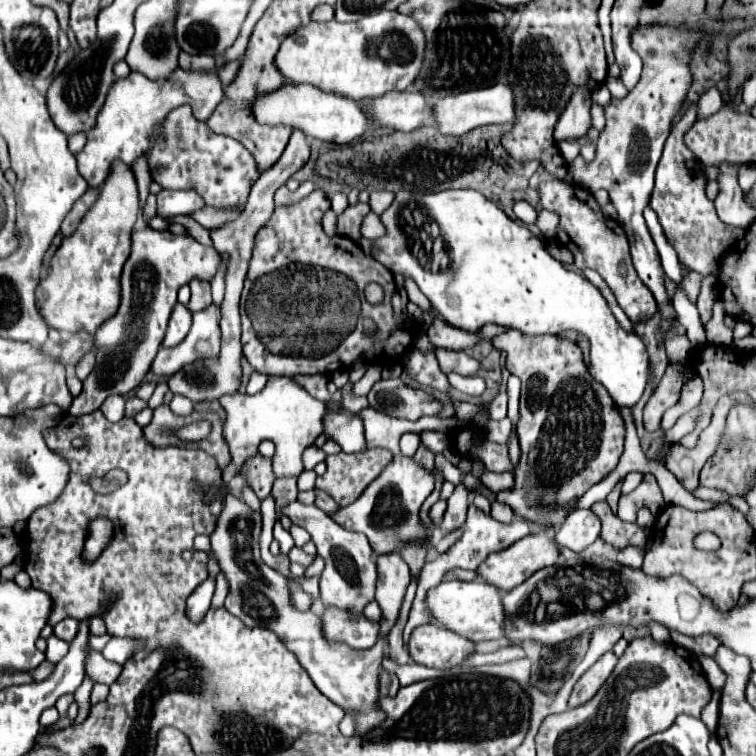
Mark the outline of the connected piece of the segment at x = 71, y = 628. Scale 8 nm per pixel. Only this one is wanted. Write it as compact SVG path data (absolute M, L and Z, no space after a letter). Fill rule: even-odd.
M64 618L62 622L58 622L58 624L54 626L54 636L62 638L62 640L66 640L66 642L72 642L74 636L78 634L78 626L80 626L78 620L74 620L74 618Z

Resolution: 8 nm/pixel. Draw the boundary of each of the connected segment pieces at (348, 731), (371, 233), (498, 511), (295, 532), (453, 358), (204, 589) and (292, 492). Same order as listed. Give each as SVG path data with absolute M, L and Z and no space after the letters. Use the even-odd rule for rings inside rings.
M348 710L346 716L344 716L344 720L340 722L340 732L344 736L352 736L356 732L356 714L352 710Z
M370 212L362 220L360 232L362 232L364 238L380 238L384 234L384 226L382 226L382 222L378 222L378 216L374 212Z
M496 502L492 504L492 516L494 516L498 522L506 522L506 524L510 524L510 522L516 518L508 506L502 506L502 504L496 506Z
M296 524L290 528L290 534L292 534L292 538L294 538L294 542L296 542L296 546L298 546L298 548L302 548L304 544L308 544L308 542L310 542L310 534L308 534L304 528L296 526Z
M438 350L438 362L440 370L444 374L448 372L458 372L462 376L466 374L476 374L480 368L480 362L468 356L466 352L450 352L450 350Z
M206 578L202 582L202 586L198 586L198 590L194 590L194 594L188 597L188 610L186 614L190 614L192 622L200 622L202 614L206 614L206 610L210 608L210 600L214 596L214 578Z
M290 478L290 482L282 482L276 480L274 488L272 488L272 496L276 500L276 506L282 506L282 502L292 502L298 496L298 488L296 488L296 478Z

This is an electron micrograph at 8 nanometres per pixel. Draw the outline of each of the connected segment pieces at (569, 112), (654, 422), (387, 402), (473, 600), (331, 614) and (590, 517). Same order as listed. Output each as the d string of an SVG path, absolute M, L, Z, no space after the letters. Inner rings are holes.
M580 86L572 98L568 100L566 108L562 110L558 122L556 122L556 130L554 130L554 138L566 140L566 138L580 138L588 132L590 124L590 90Z
M668 364L668 370L666 370L660 386L656 388L656 392L652 394L652 398L648 400L648 404L644 408L644 428L646 430L655 431L660 428L662 414L678 402L682 382L684 382L684 378L680 374L680 366Z
M400 378L378 380L368 392L370 406L396 418L418 420L420 416L436 416L440 404L424 390L408 388Z
M484 580L442 582L442 586L436 586L428 592L428 606L436 624L442 624L474 642L506 638L506 610L502 606L502 590L486 584Z
M326 608L322 620L324 620L324 634L330 640L340 640L354 648L370 648L380 640L380 624L368 622L364 616L350 620L346 618L346 612Z
M572 510L556 534L556 542L582 552L600 536L600 520L592 510Z

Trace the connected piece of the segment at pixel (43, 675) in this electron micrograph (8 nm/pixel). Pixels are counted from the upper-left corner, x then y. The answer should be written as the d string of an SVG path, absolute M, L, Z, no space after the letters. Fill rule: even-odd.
M44 660L40 666L36 669L32 670L30 674L32 675L35 681L43 681L52 674L52 670L54 670L54 664L52 662L48 662L48 660Z

